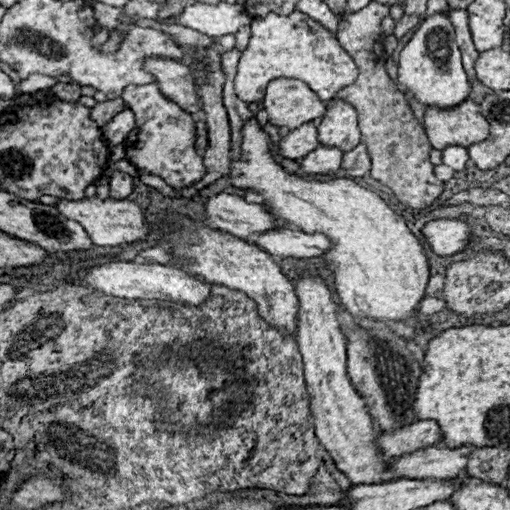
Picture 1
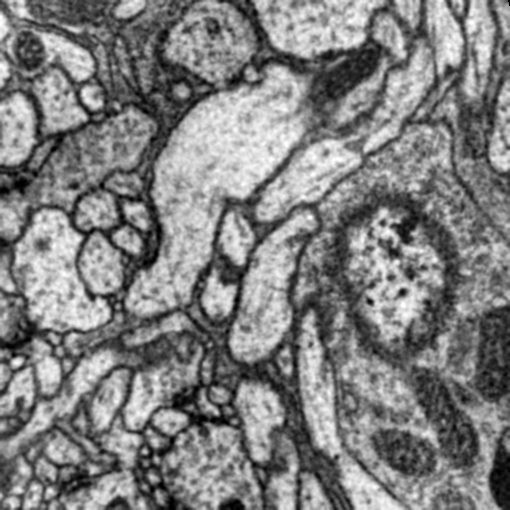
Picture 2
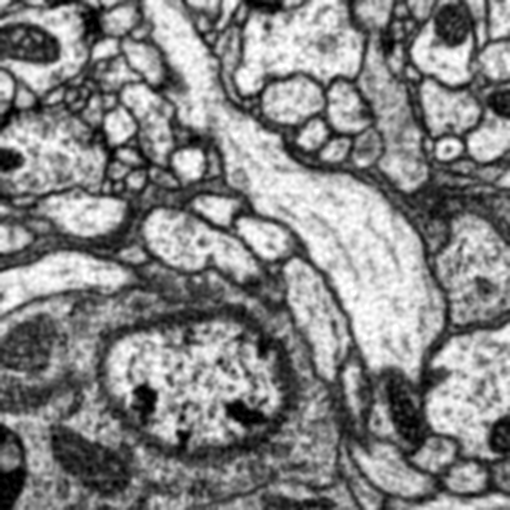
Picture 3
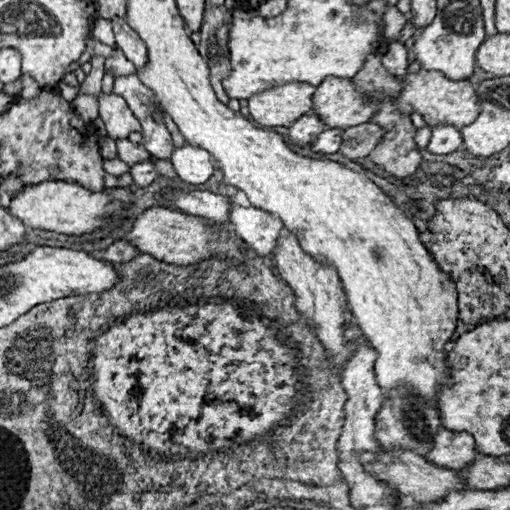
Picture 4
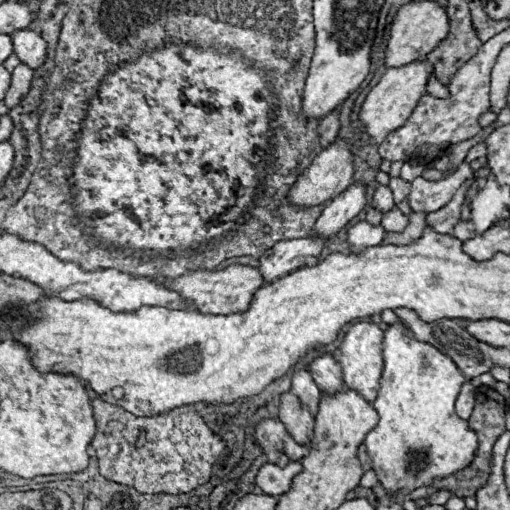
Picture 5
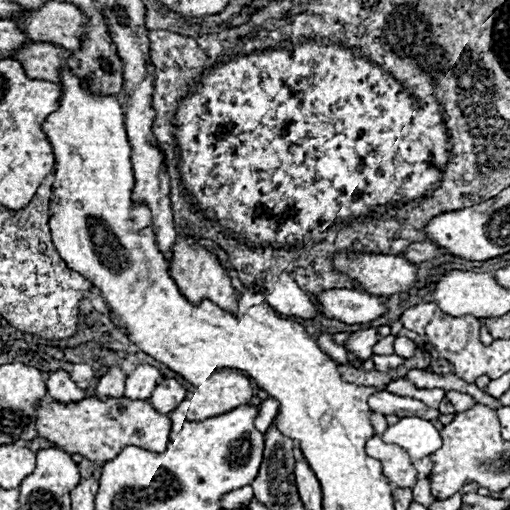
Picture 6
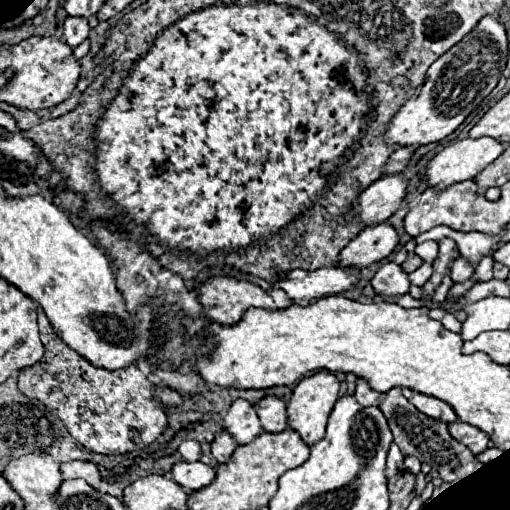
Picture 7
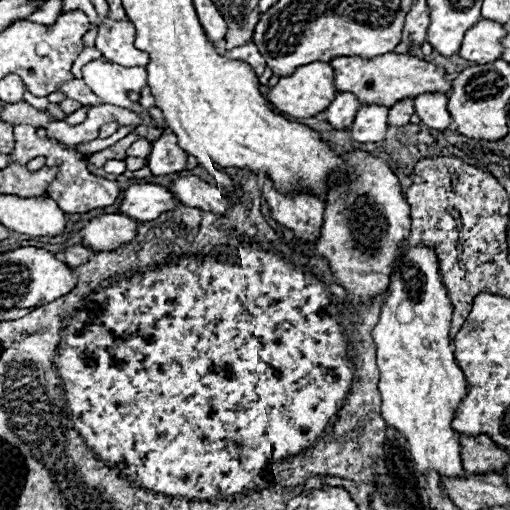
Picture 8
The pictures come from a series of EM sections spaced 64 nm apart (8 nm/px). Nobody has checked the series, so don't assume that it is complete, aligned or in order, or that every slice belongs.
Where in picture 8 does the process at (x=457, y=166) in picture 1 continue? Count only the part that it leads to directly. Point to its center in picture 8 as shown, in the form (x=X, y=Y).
(x=432, y=109)

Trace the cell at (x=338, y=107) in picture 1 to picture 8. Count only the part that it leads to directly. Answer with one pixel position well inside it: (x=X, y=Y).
(x=393, y=77)

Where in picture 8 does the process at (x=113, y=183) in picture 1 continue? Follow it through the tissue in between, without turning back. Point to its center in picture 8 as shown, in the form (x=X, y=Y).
(x=166, y=157)

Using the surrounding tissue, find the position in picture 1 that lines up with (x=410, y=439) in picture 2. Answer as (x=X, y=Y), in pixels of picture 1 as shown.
(x=44, y=349)

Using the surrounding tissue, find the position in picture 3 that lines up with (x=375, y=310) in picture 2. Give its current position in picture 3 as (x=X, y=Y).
(x=163, y=353)

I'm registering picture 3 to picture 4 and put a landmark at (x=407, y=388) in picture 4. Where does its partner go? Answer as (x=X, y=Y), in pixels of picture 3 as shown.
(x=400, y=390)

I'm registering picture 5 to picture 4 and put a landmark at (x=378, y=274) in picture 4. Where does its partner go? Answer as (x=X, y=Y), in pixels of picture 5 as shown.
(x=177, y=345)

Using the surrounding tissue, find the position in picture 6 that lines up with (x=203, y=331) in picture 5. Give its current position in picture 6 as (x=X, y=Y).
(x=151, y=262)

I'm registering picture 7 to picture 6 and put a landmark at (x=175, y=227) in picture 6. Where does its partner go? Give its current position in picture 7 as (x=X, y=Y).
(x=176, y=268)

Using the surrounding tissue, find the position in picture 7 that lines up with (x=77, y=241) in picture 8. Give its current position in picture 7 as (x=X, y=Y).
(x=415, y=165)

